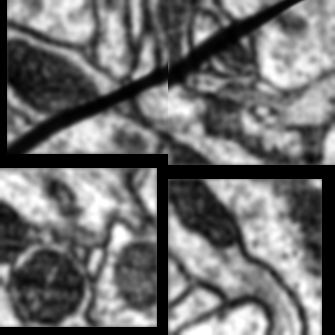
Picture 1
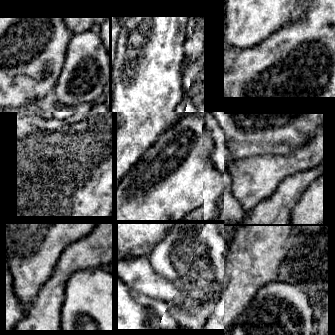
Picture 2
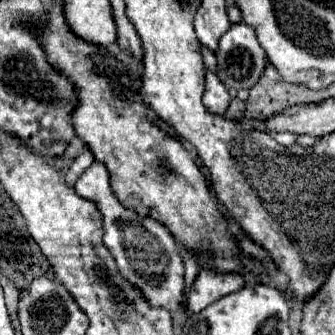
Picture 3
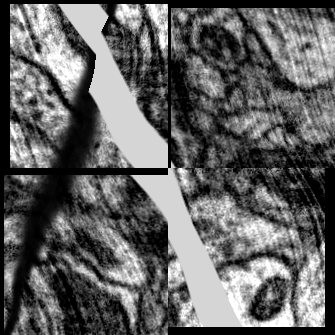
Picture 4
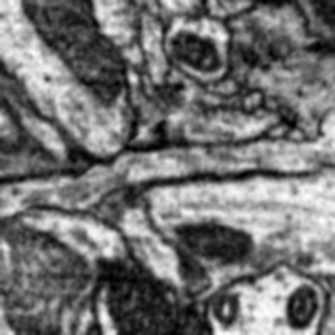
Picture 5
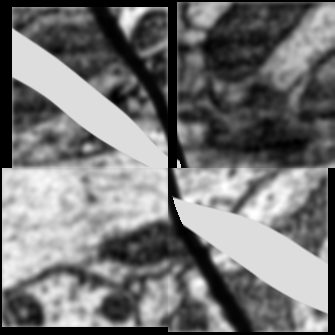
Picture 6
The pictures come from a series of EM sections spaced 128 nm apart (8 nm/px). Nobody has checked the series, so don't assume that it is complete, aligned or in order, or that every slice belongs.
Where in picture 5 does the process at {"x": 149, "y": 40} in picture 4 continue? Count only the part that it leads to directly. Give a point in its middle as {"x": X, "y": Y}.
{"x": 187, "y": 121}

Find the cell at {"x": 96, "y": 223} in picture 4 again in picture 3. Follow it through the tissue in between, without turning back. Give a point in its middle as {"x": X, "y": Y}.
{"x": 147, "y": 256}

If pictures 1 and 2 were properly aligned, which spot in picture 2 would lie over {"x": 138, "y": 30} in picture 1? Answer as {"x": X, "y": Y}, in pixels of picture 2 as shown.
{"x": 177, "y": 36}

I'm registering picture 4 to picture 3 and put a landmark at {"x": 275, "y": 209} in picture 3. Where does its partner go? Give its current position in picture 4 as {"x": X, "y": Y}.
{"x": 267, "y": 186}

